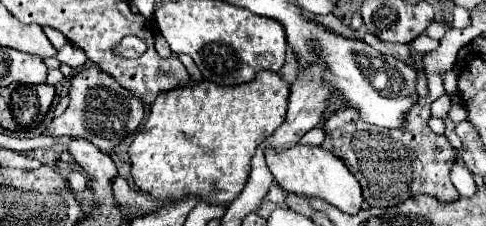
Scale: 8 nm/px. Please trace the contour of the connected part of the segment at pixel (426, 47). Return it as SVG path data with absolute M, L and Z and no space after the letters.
M420 34L420 36L412 42L412 48L414 48L416 52L432 52L432 50L436 50L438 46L440 46L440 42L428 38L426 34Z

